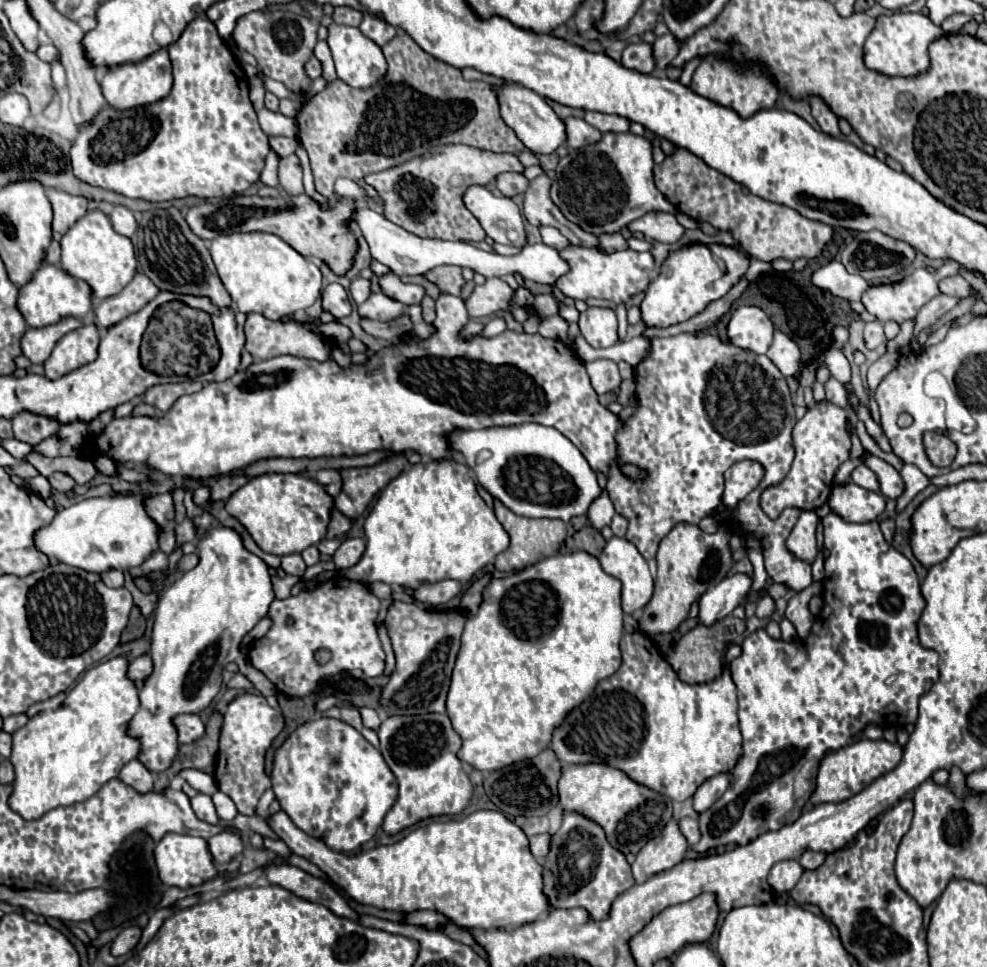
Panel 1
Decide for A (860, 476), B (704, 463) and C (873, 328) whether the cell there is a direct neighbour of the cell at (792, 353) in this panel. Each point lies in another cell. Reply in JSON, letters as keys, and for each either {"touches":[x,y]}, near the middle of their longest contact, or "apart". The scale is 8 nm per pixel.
{"A":"apart","B":{"touches":[775,365]},"C":"apart"}

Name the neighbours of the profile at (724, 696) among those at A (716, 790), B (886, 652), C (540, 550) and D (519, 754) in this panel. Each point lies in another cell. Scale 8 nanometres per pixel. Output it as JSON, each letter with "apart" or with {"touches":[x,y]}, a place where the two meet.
{"A":{"touches":[708,779]},"B":{"touches":[737,709]},"C":"apart","D":{"touches":[593,691]}}

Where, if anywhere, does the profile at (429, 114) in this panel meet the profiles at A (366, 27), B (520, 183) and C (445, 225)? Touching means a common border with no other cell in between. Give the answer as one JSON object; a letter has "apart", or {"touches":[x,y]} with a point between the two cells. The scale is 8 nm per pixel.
{"A":{"touches":[390,40]},"B":"apart","C":{"touches":[424,153]}}

